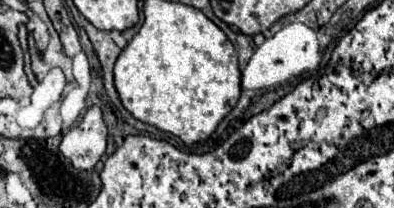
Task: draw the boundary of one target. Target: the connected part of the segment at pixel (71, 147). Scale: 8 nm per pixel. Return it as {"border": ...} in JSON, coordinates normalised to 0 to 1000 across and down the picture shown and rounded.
{"border":[[[231,505],[206,591],[180,611],[155,668],[155,736],[180,764],[195,813],[236,813],[272,707],[274,625],[256,524]]]}

